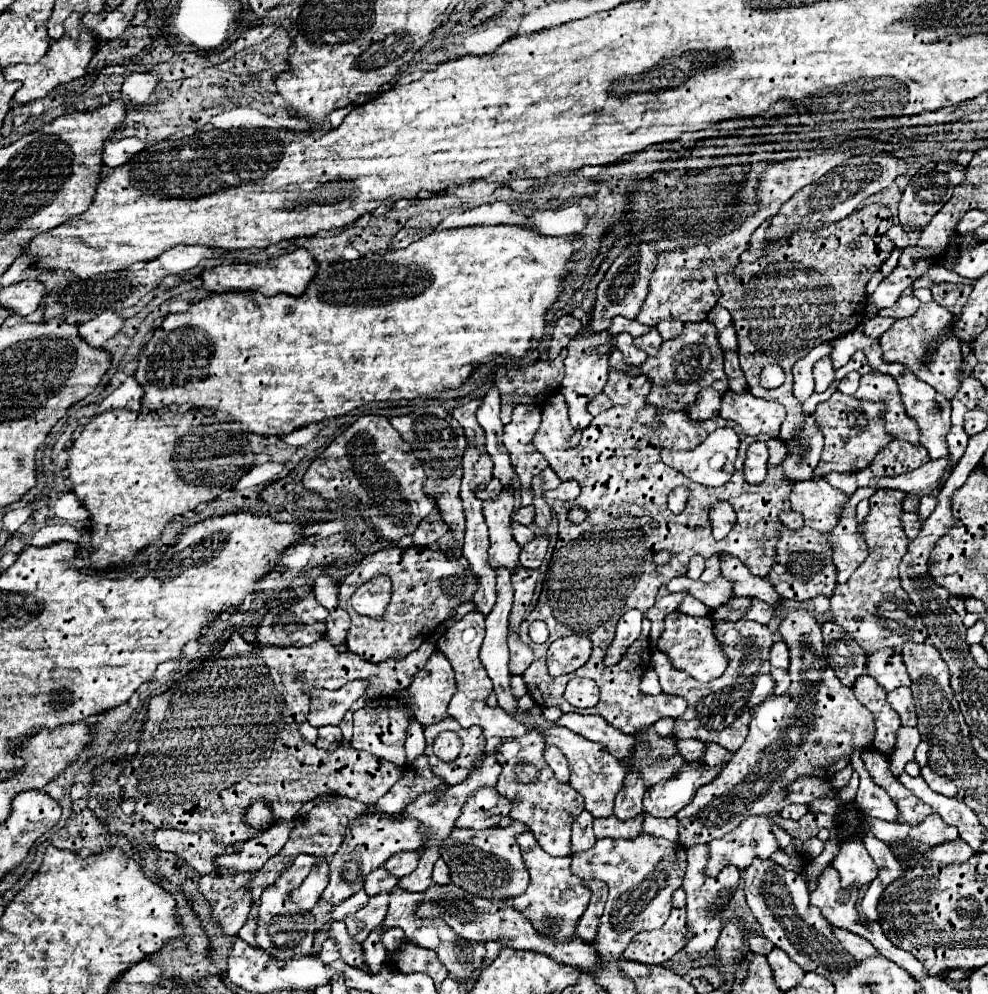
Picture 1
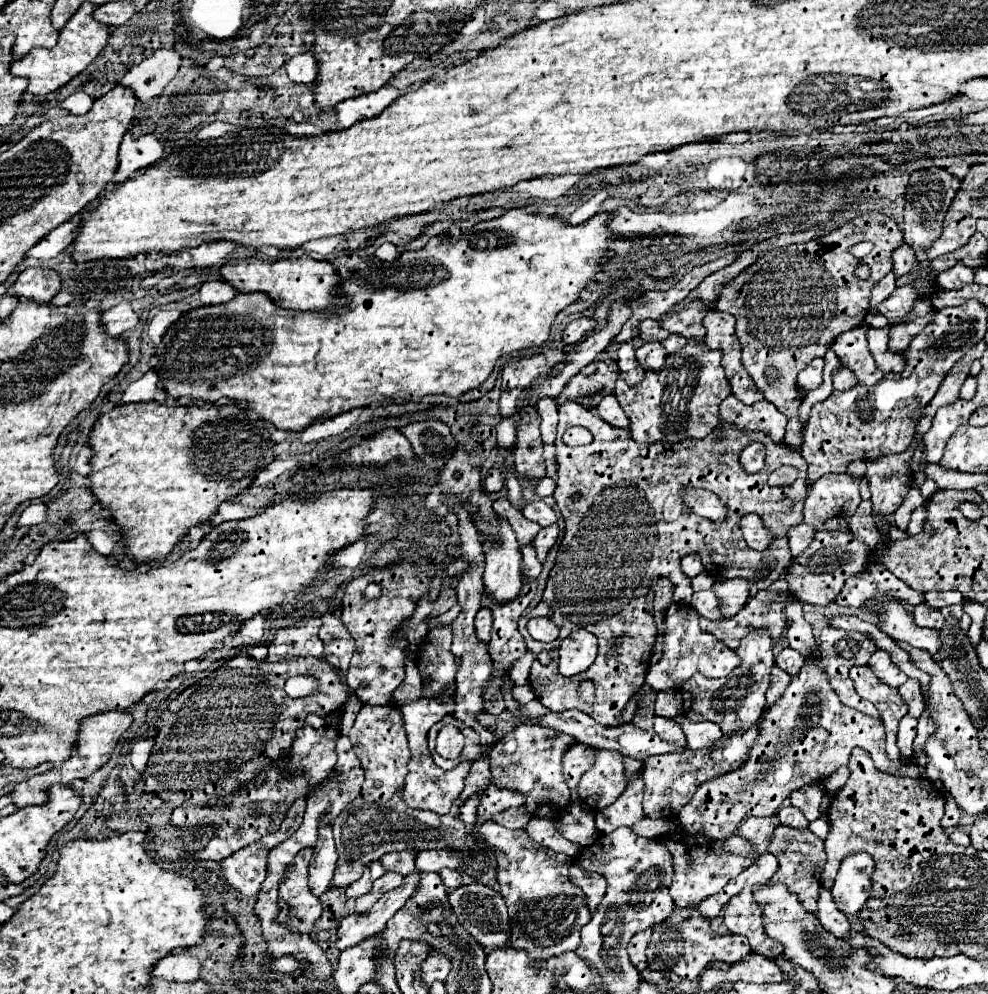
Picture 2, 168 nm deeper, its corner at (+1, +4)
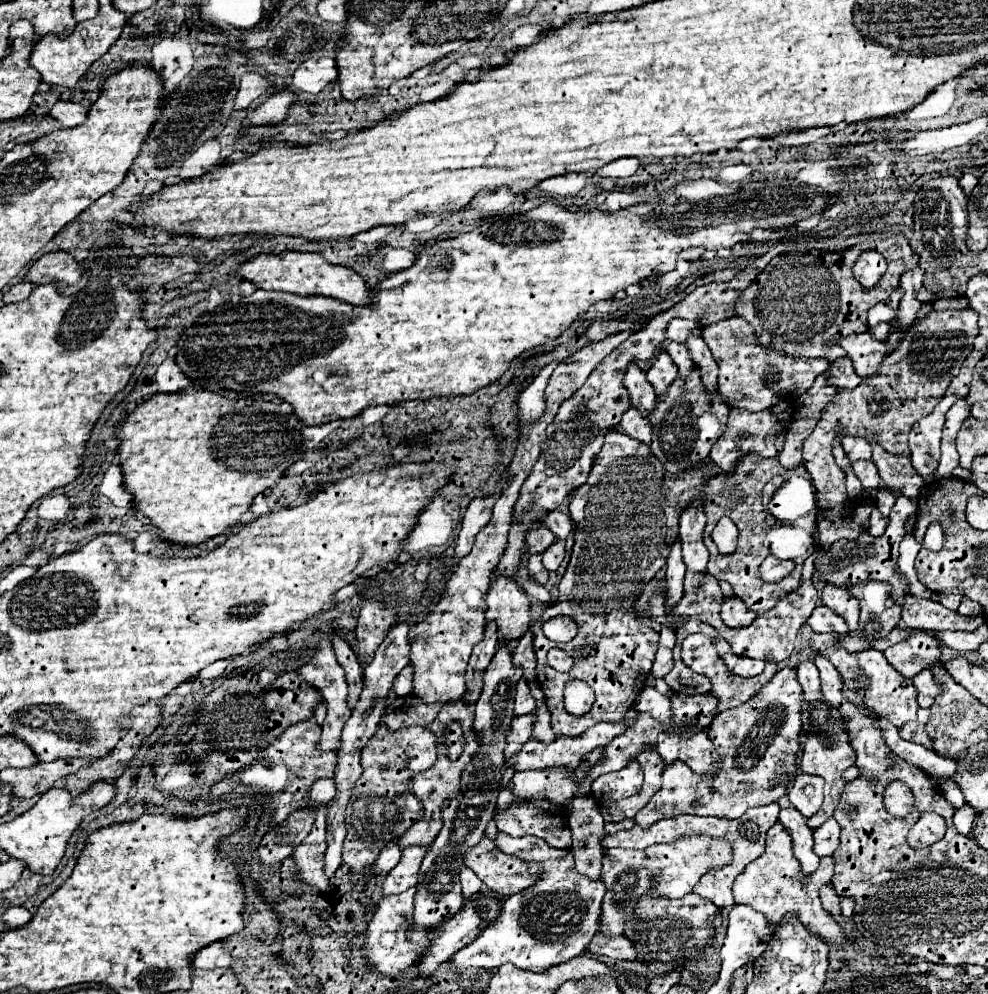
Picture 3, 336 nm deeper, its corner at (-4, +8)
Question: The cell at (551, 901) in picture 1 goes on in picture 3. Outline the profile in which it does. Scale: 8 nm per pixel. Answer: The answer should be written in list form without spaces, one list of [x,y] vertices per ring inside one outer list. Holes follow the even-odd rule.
[[[500,835],[496,839],[496,845],[508,855],[542,863],[544,875],[532,889],[510,895],[502,905],[498,923],[482,929],[482,935],[478,939],[454,953],[450,965],[498,969],[504,963],[512,963],[520,969],[538,973],[584,953],[588,941],[598,931],[600,903],[606,893],[604,883],[576,873],[570,849],[552,849],[546,841],[532,835],[524,835],[518,839],[510,835]]]

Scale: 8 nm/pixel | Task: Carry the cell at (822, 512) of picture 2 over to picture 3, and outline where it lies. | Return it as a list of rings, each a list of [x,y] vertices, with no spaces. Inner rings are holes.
[[[856,461],[854,473],[862,481],[864,489],[878,489],[880,487],[878,469],[876,469],[876,465],[872,465],[872,461]]]

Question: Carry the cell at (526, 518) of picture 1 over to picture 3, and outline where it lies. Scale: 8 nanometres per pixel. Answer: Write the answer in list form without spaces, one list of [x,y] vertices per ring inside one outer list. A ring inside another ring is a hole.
[[[552,511],[544,517],[544,525],[558,537],[558,539],[566,539],[568,533],[572,531],[574,523],[568,515],[564,515],[562,511]]]

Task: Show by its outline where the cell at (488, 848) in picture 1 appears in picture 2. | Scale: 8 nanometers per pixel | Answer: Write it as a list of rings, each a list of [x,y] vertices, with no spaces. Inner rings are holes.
[[[363,705],[349,731],[349,741],[363,765],[365,783],[359,797],[351,801],[351,805],[347,805],[333,823],[333,835],[339,853],[331,879],[333,887],[349,887],[363,875],[365,865],[399,849],[455,849],[455,853],[459,853],[461,873],[467,873],[473,881],[479,877],[479,871],[483,873],[483,855],[487,861],[495,861],[495,849],[483,843],[479,833],[465,833],[459,817],[451,813],[447,817],[439,817],[431,811],[409,811],[405,807],[401,791],[411,753],[407,745],[407,733],[403,729],[403,717],[397,705]]]

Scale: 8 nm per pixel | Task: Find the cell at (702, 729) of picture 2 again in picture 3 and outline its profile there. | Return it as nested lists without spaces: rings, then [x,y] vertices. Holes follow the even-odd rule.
[[[644,689],[636,701],[636,709],[638,711],[646,711],[650,713],[654,719],[662,721],[662,723],[668,723],[670,715],[672,715],[672,709],[670,709],[670,699],[666,695],[660,695],[656,689]]]

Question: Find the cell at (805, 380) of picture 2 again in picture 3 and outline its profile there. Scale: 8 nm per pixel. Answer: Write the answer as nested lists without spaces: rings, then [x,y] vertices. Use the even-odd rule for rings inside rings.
[[[732,317],[704,327],[704,341],[712,351],[720,375],[718,375],[718,393],[730,407],[742,407],[748,411],[762,411],[778,403],[778,399],[798,398],[806,393],[814,379],[828,369],[826,359],[796,359],[784,357],[776,351],[764,349],[754,335],[754,329],[742,317]]]

